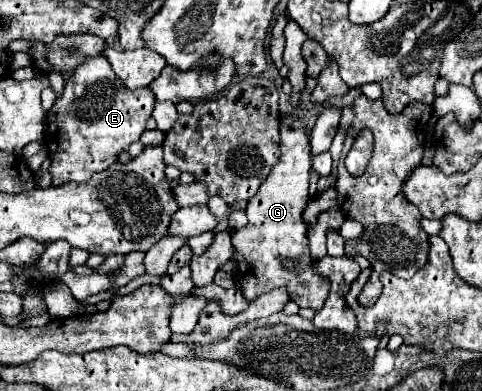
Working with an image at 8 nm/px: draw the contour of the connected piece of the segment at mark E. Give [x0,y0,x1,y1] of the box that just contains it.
[44,56,156,186]

